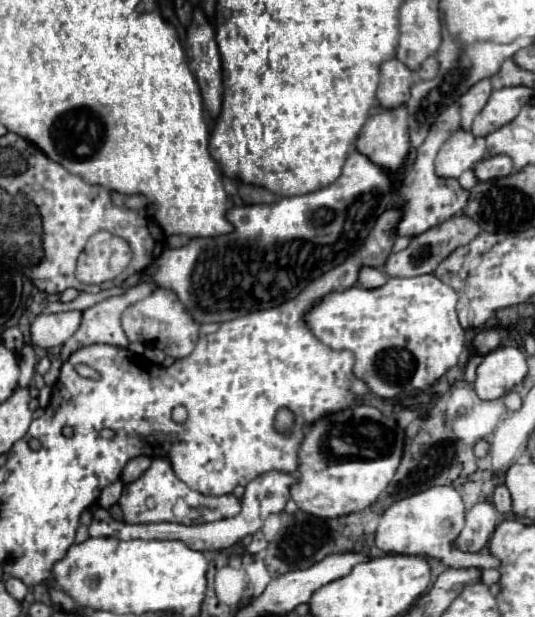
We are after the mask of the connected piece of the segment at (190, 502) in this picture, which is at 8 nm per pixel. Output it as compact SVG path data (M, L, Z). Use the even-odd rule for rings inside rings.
M162 457L152 459L150 469L140 479L124 485L118 505L122 507L126 523L170 521L170 523L184 523L184 525L200 525L200 523L210 523L218 519L228 519L240 513L240 501L232 493L212 497L212 495L202 495L198 491L192 491L186 483L182 483L174 475L170 463Z

